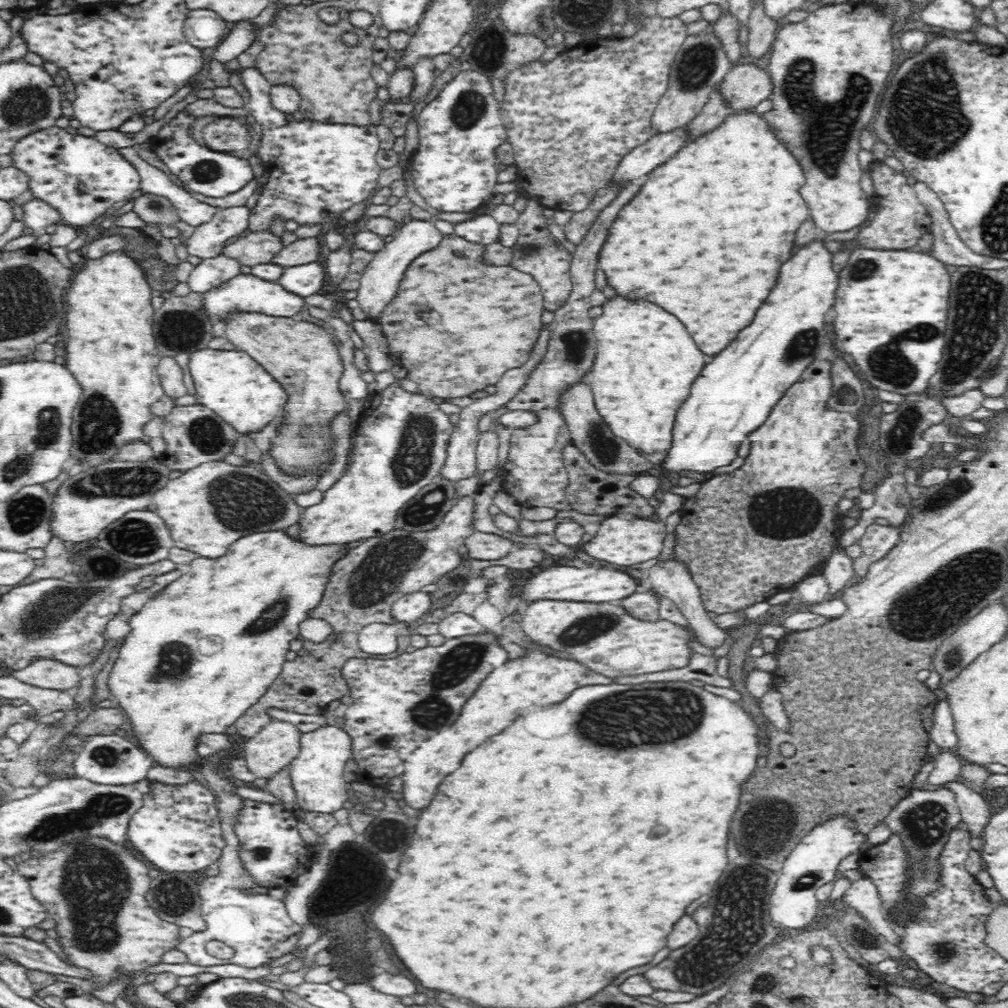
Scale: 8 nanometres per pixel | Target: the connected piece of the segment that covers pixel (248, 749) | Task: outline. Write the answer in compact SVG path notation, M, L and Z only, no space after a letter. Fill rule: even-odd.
M274 720L264 726L254 738L244 744L244 760L248 771L253 778L271 779L281 770L288 768L289 764L299 755L301 732L288 722Z

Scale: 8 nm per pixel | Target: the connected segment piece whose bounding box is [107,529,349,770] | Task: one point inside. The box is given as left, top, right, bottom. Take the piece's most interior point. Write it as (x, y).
(249, 604)

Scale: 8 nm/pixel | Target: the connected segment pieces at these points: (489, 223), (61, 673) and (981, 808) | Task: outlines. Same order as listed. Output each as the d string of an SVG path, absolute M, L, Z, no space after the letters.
M482 214L475 218L454 224L454 234L464 238L467 242L476 244L499 243L498 228L500 224L488 214Z
M37 659L23 670L10 671L9 675L32 686L60 691L74 688L74 686L77 686L78 682L81 681L79 668L68 666L63 664L63 662L51 659Z
M948 780L944 786L954 794L962 820L971 836L982 836L984 827L993 815L982 794L965 786L960 780Z

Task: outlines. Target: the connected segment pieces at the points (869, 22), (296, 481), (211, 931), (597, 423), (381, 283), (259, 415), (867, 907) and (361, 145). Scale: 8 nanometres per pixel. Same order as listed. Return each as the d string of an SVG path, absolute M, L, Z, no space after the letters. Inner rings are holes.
M850 1L844 4L822 5L809 12L802 22L781 23L771 46L767 72L772 84L772 94L769 96L772 108L761 116L774 134L778 132L778 136L782 136L786 144L790 144L790 152L794 152L794 156L798 156L798 162L802 162L806 179L802 186L802 196L809 208L809 217L826 234L852 230L868 217L870 199L860 185L865 173L858 161L860 136L877 114L878 96L886 86L884 82L892 72L894 60L890 37L894 15L884 15L882 8L883 2L864 4Z
M264 456L262 469L280 488L283 488L291 495L304 494L316 490L318 478L316 474L294 476L286 475L286 472L278 468L273 456Z
M223 753L218 756L213 755L210 762L202 766L202 774L206 782L212 786L220 796L218 796L218 810L221 818L220 827L223 830L223 837L226 846L223 848L220 859L220 874L214 878L204 878L199 881L199 895L201 898L201 915L205 921L206 928L193 933L189 938L181 940L178 949L186 954L190 964L198 966L214 966L214 964L238 964L238 966L248 966L256 968L260 964L268 964L274 958L280 958L288 954L294 944L298 942L303 928L293 922L287 913L284 902L264 902L268 896L250 896L244 894L242 888L254 888L254 882L250 879L250 872L242 867L240 840L234 833L234 820L238 811L243 810L243 798L235 796L234 783L226 779L226 774L222 774L220 764L222 764ZM210 940L224 942L226 946L234 949L231 958L220 959L206 952L206 943Z
M580 380L570 388L566 388L562 392L559 402L561 402L559 410L561 410L563 420L571 434L571 443L578 448L582 455L586 456L586 459L596 469L611 475L636 475L652 468L654 464L645 456L642 456L625 440L618 439L612 434L610 427L604 423L604 419L594 406L593 392L586 380Z
M414 220L405 221L394 234L394 240L386 243L384 248L374 253L370 264L362 271L357 288L357 301L359 308L365 313L366 320L377 321L384 312L384 307L396 296L400 280L404 278L404 272L410 262L420 254L432 251L442 241L443 234L436 229L435 221Z
M204 348L190 354L189 371L196 389L196 402L224 418L242 435L260 432L281 414L288 401L285 388L244 351Z
M866 877L850 883L837 905L844 909L854 909L878 934L886 937L888 942L898 944L897 928L892 928L883 915L878 887Z
M255 67L241 68L244 84L249 98L243 108L255 118L261 128L261 146L258 155L267 170L262 180L262 190L249 216L251 232L268 231L276 221L294 221L300 227L342 222L342 214L355 204L368 202L372 190L378 186L381 168L376 161L380 150L377 125L354 126L353 124L318 123L311 119L288 120L287 114L273 107L270 96L271 84Z

